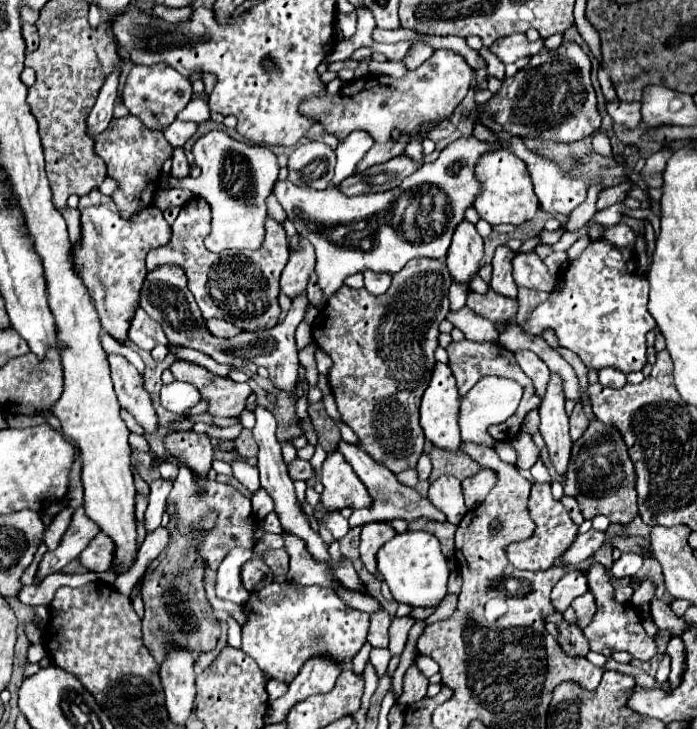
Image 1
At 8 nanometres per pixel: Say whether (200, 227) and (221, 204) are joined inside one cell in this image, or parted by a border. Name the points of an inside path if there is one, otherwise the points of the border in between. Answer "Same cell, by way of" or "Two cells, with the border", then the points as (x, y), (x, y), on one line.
Two cells, with the border (196, 197), (201, 197), (211, 207), (211, 233), (205, 238), (205, 246), (210, 251), (213, 251), (217, 254), (228, 251), (238, 252)

